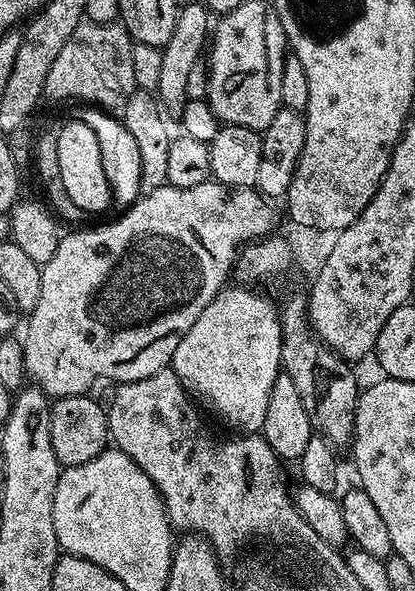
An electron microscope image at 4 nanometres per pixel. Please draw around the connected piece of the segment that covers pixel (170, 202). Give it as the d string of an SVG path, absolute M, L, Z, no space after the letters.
M210 182L203 186L191 186L191 190L182 188L156 188L144 193L140 199L134 201L132 205L126 207L118 220L113 220L110 224L105 224L102 228L89 228L86 232L69 232L60 237L57 241L55 254L47 263L41 265L41 284L39 302L35 310L28 313L29 329L23 335L25 345L25 370L28 379L36 387L41 388L46 396L56 398L58 396L83 396L90 391L96 380L113 380L114 385L135 382L139 378L147 378L151 374L168 369L170 367L175 346L195 326L195 318L203 314L203 310L212 300L226 287L225 280L234 271L237 262L237 253L250 240L260 240L263 236L268 236L274 231L273 228L273 208L268 199L260 192L252 188L229 188L226 184Z

